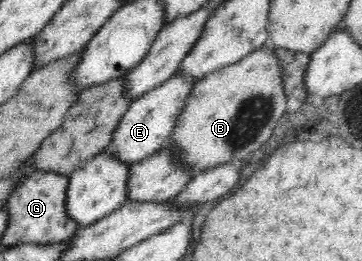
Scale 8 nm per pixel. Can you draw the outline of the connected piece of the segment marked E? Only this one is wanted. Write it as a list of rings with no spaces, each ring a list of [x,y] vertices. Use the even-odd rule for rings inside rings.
[[[176,73],[159,87],[145,92],[143,96],[132,101],[127,112],[118,121],[108,153],[113,154],[118,162],[129,165],[140,163],[141,160],[155,155],[165,146],[170,133],[173,132],[178,116],[182,113],[186,96],[189,96],[194,84],[195,80],[183,79],[180,74]]]

